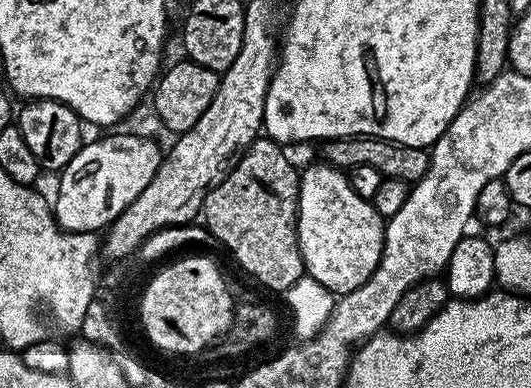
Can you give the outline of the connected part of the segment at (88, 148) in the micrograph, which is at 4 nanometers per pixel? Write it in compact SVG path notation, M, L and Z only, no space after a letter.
M116 133L101 141L89 140L81 145L78 155L70 159L65 169L59 170L60 186L54 197L56 221L67 233L96 233L107 230L118 215L154 179L160 166L162 149L148 137L136 133Z

